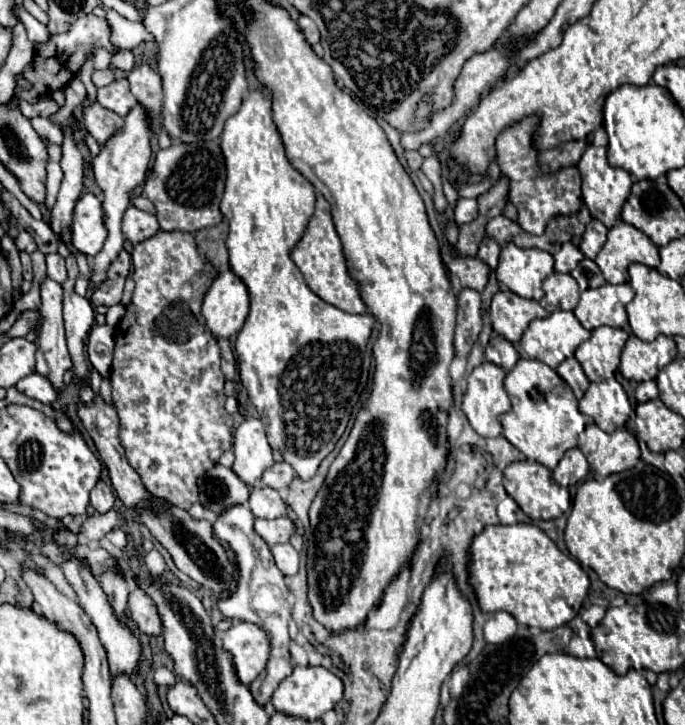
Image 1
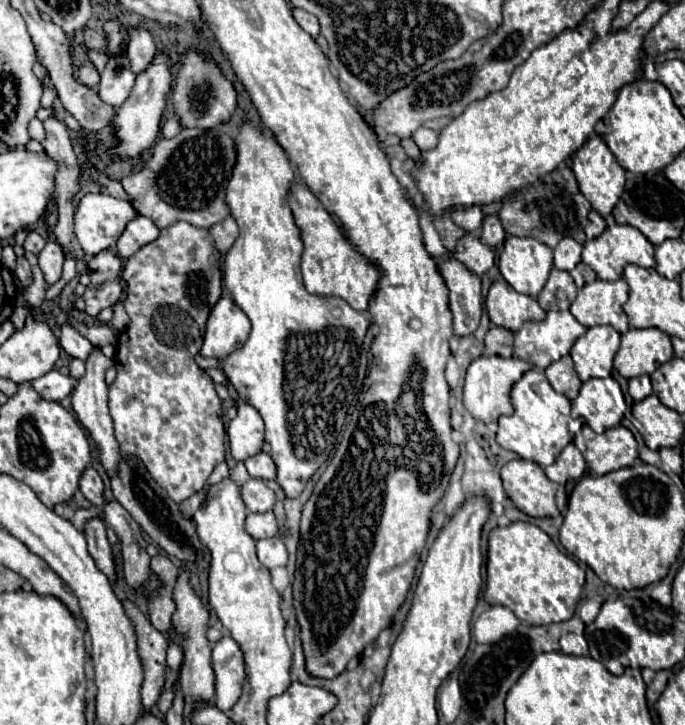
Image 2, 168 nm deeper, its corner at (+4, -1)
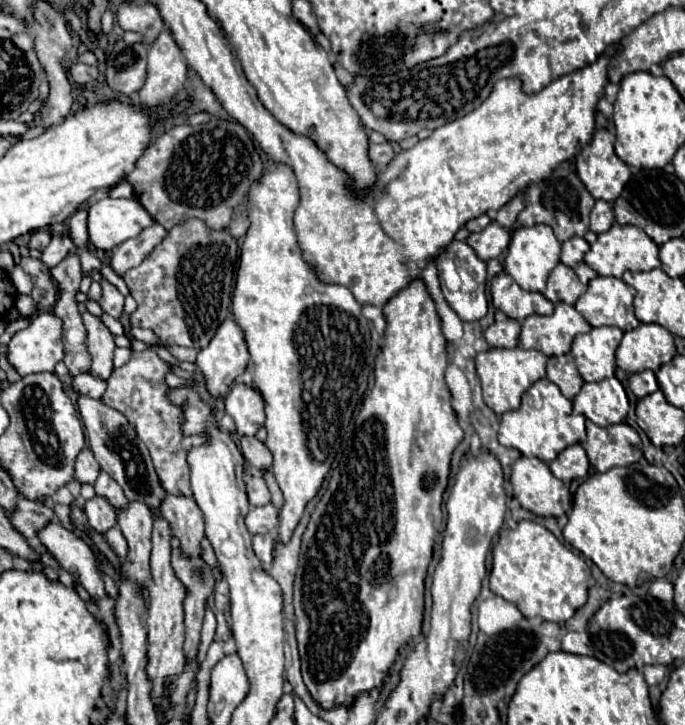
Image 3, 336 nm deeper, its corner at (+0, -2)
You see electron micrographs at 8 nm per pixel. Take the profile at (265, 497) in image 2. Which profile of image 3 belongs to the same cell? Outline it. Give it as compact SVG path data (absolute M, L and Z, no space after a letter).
M247 477L245 483L247 483L247 497L253 507L267 505L271 501L271 495L269 495L269 489L267 489L263 477Z

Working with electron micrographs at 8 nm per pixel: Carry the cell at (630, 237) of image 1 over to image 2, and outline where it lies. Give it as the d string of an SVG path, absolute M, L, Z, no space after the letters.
M611 222L599 238L585 242L583 262L589 268L593 268L601 280L619 280L623 274L623 268L627 264L637 264L643 268L655 266L655 246L649 244L649 240L645 240L645 236L641 236L641 232L637 232L637 228Z

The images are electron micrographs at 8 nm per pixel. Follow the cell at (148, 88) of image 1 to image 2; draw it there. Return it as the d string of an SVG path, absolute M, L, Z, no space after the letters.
M129 28L129 42L127 42L127 60L129 60L129 68L133 74L141 74L145 72L153 58L157 56L157 48L153 42L153 36L147 30L139 30L139 28Z

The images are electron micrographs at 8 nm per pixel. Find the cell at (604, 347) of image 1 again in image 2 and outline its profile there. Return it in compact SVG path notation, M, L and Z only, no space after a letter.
M593 326L581 336L573 348L571 358L575 362L577 376L587 382L589 378L605 378L613 370L613 356L619 348L619 332L609 326Z

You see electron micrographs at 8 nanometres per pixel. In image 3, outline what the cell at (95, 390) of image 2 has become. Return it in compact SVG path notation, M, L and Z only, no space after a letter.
M89 311L83 313L83 323L87 327L87 347L93 359L91 373L95 377L109 377L113 371L113 333L103 325L103 321Z

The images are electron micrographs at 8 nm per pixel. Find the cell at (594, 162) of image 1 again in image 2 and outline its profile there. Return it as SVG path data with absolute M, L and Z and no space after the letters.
M593 134L575 154L573 158L573 172L577 176L577 182L579 182L579 190L581 194L591 202L593 210L599 212L601 218L609 218L615 204L619 202L621 198L621 192L625 188L625 170L617 164L615 156L609 152L607 144L603 142L601 136Z

